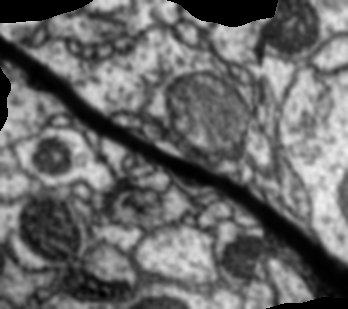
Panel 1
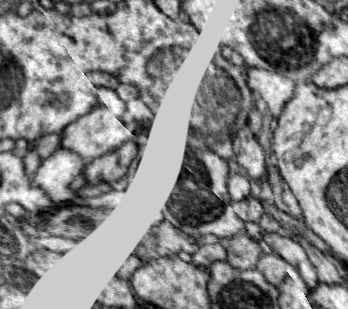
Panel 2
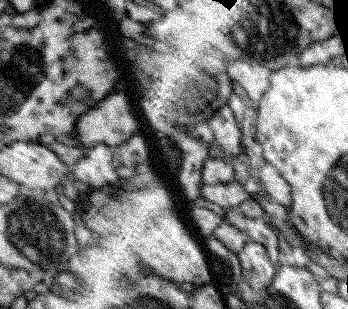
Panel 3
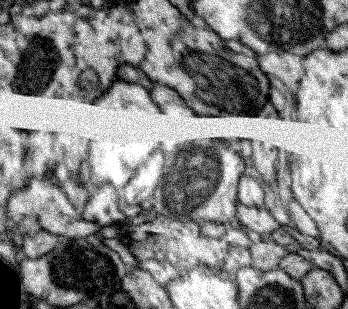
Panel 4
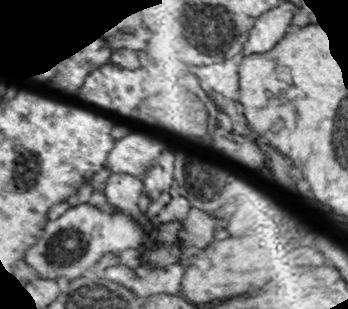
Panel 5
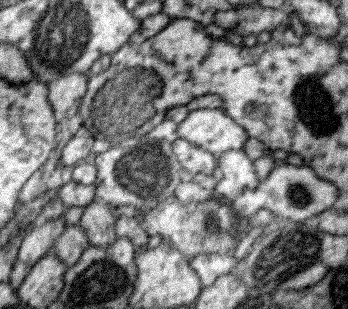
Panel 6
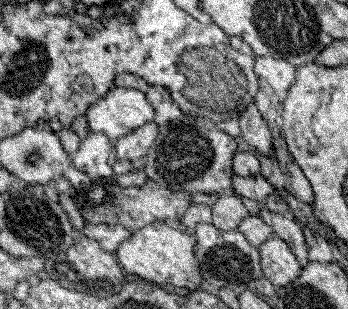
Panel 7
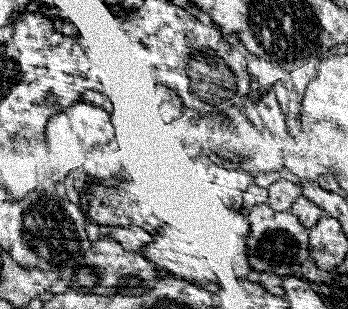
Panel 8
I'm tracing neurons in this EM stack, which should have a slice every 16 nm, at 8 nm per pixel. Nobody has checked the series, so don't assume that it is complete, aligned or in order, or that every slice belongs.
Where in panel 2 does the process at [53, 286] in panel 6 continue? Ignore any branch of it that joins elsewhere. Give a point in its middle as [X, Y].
[299, 304]

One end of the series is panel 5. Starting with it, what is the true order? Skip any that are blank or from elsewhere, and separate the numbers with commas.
5, 1, 2, 6, 7, 4, 3, 8

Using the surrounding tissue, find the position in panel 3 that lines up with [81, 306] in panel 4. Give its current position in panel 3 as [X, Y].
[25, 275]

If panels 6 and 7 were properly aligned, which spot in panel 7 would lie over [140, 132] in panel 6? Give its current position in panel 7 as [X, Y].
[193, 113]

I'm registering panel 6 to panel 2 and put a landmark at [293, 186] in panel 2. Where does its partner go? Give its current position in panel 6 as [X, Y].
[26, 175]

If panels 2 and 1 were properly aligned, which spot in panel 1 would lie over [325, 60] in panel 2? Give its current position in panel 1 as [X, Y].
[327, 39]

